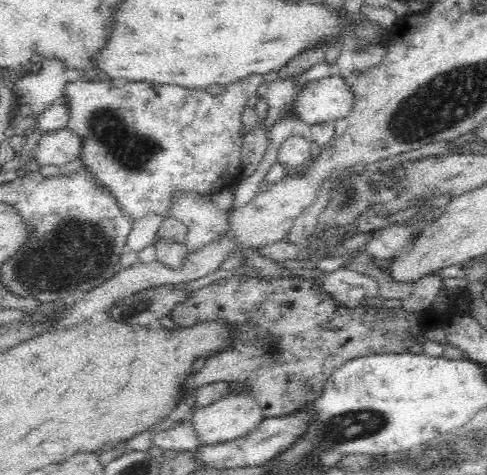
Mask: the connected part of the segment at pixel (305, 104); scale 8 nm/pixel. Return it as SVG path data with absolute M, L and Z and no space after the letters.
M337 73L313 80L292 97L284 111L290 109L308 127L348 117L354 108L351 82Z

